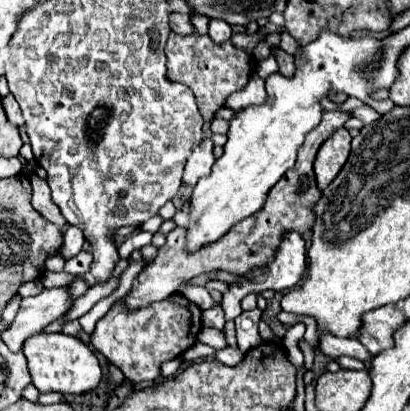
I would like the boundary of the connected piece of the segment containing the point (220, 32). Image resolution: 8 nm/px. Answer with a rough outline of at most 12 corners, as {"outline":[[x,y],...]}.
{"outline":[[212,19],[210,35],[216,43],[226,43],[232,29],[226,21]]}

